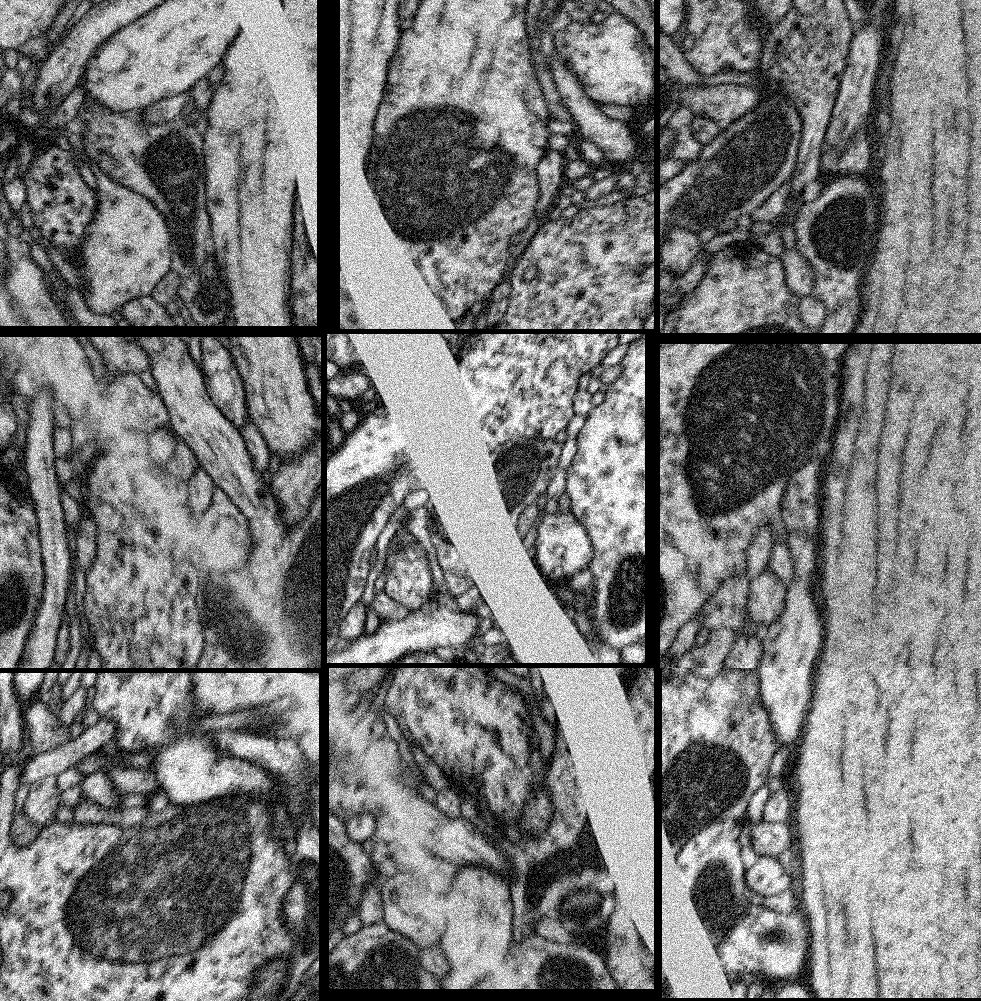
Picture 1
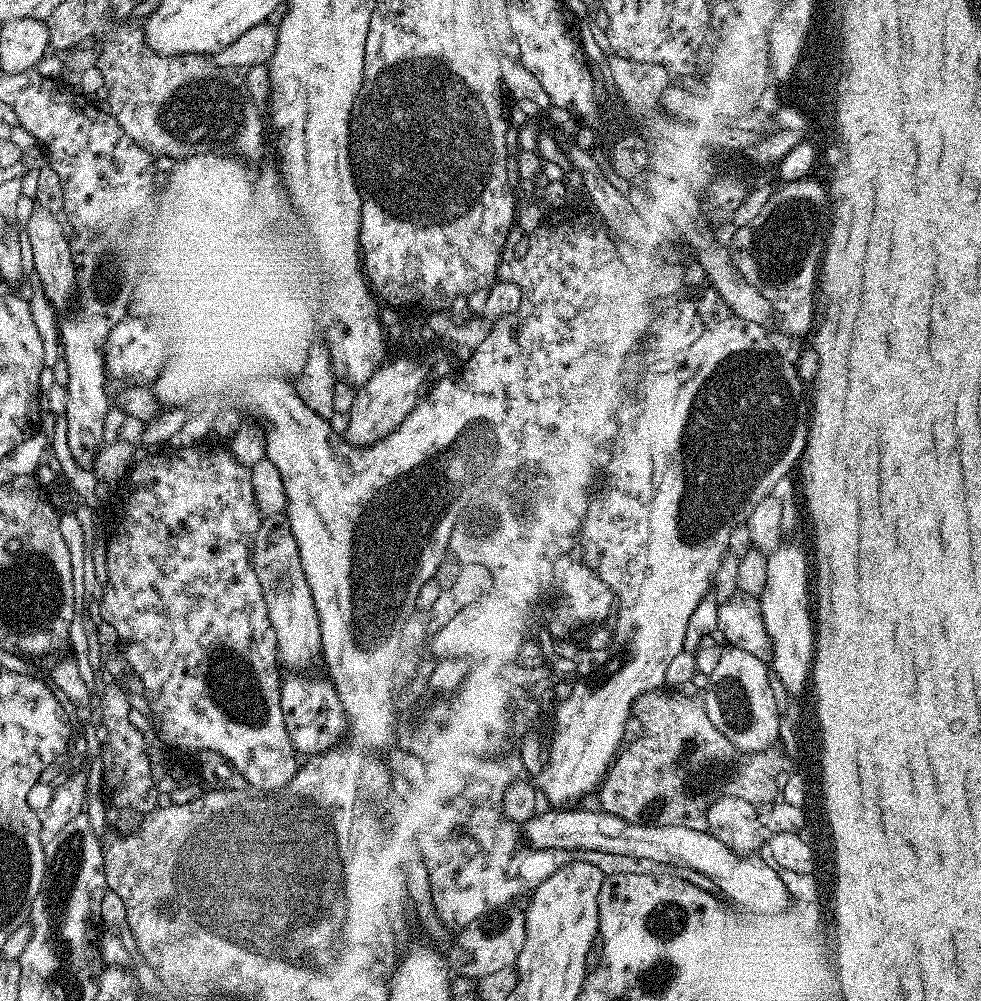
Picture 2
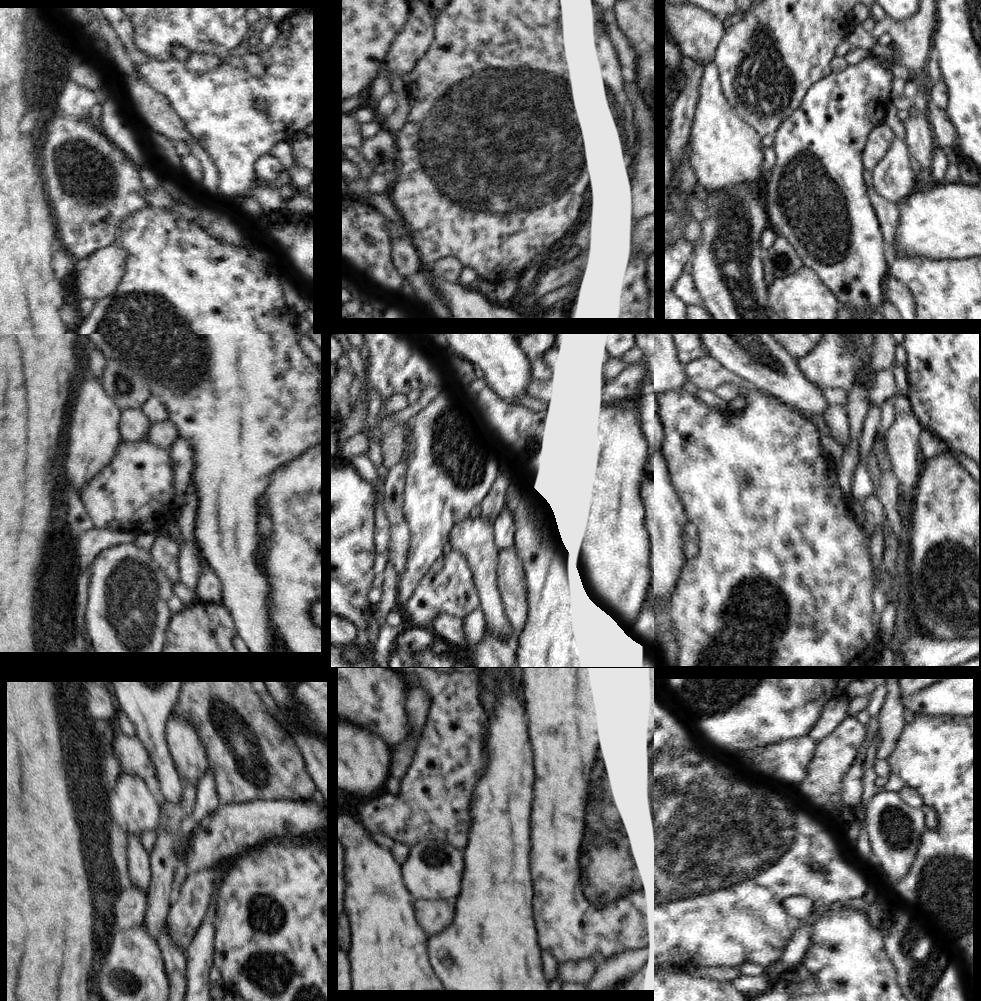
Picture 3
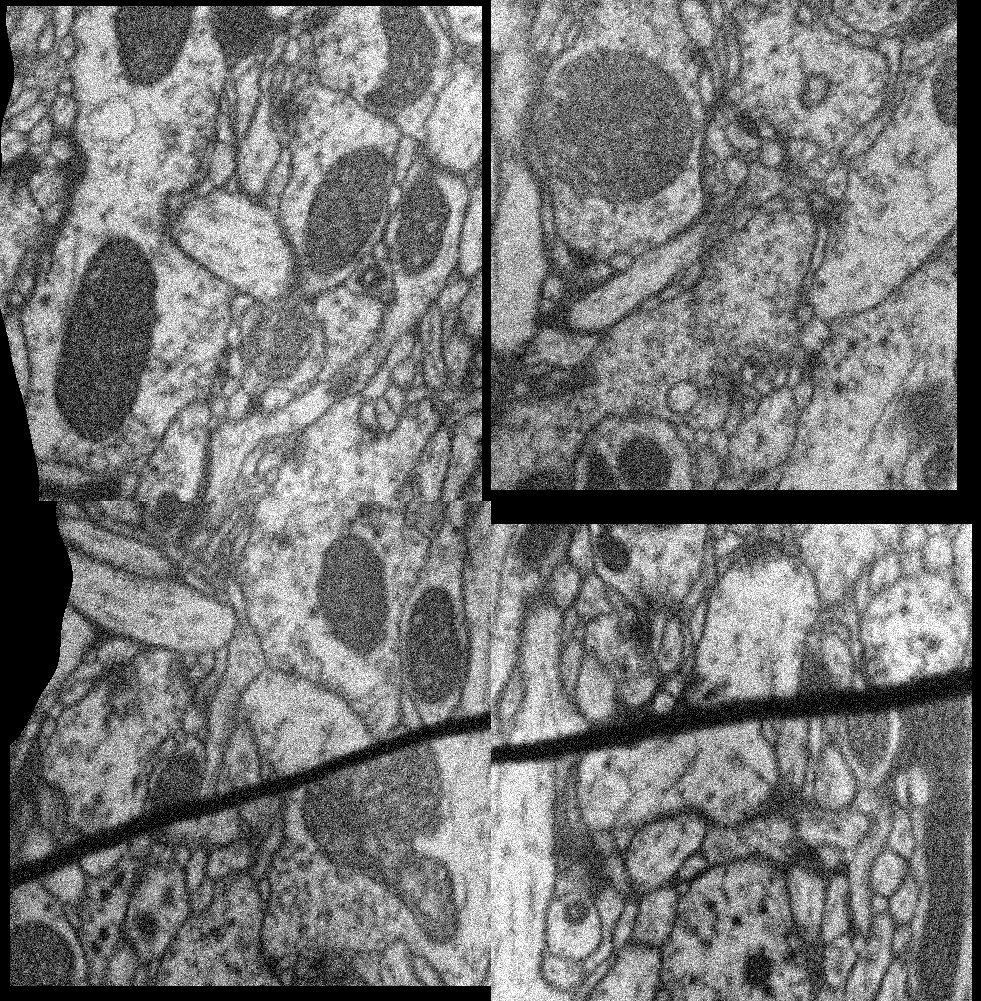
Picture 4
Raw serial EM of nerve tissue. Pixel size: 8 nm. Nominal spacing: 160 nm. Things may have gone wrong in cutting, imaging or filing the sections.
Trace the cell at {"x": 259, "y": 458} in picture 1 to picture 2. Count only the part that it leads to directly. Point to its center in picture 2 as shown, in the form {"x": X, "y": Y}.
{"x": 315, "y": 388}

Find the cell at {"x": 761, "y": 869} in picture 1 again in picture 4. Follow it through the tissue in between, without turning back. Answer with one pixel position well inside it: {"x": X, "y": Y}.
{"x": 887, "y": 871}

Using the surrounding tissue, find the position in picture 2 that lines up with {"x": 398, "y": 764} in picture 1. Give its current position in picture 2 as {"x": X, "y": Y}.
{"x": 448, "y": 792}

